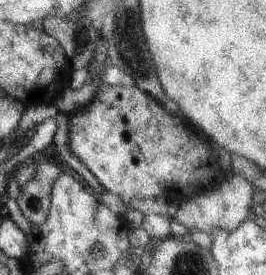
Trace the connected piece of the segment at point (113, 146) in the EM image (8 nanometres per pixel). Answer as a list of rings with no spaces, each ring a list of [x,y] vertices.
[[[102,83],[95,89],[93,101],[68,116],[68,121],[67,149],[89,169],[105,191],[121,199],[165,197],[167,201],[179,203],[199,191],[209,190],[210,184],[220,184],[227,176],[218,165],[211,148],[212,141],[205,134],[168,113],[157,100],[135,85],[125,87]]]

